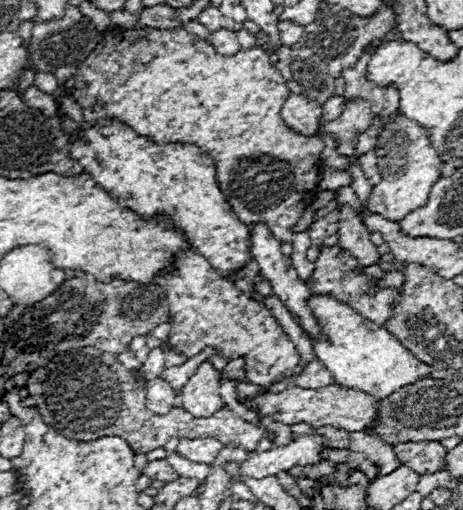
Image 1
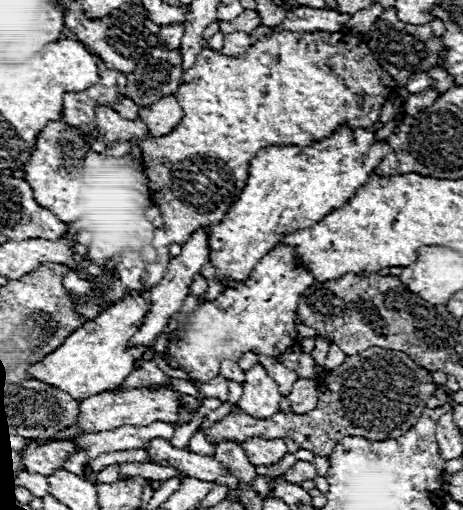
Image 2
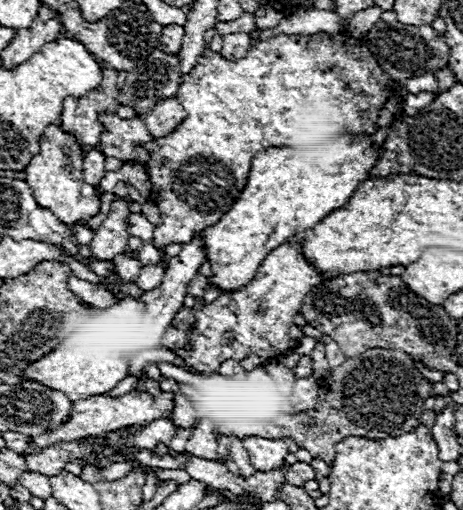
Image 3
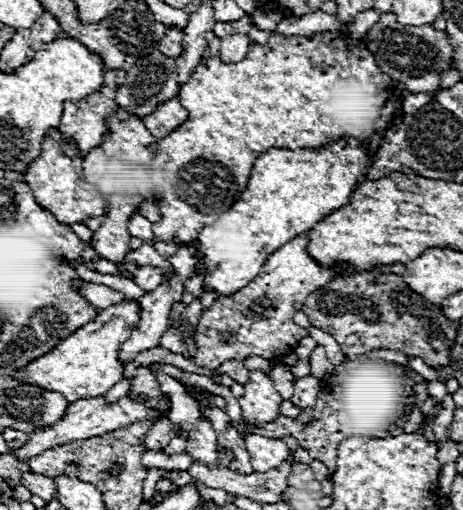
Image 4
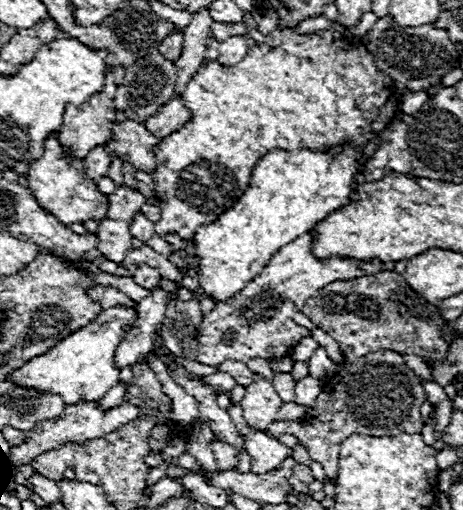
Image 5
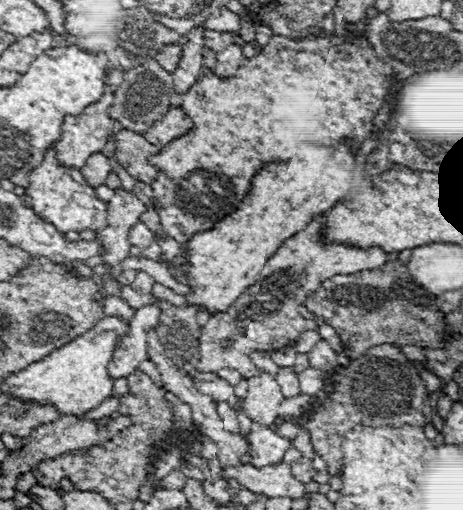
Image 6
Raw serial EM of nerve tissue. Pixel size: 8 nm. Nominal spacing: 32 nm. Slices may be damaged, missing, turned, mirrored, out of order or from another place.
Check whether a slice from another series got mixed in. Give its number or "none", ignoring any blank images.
none

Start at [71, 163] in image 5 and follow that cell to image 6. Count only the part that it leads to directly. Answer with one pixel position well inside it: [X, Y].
[57, 193]

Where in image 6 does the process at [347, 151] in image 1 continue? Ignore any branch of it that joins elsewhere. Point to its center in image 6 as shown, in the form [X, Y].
[133, 152]

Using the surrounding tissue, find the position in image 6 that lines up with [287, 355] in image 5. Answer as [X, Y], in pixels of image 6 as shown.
[289, 347]

